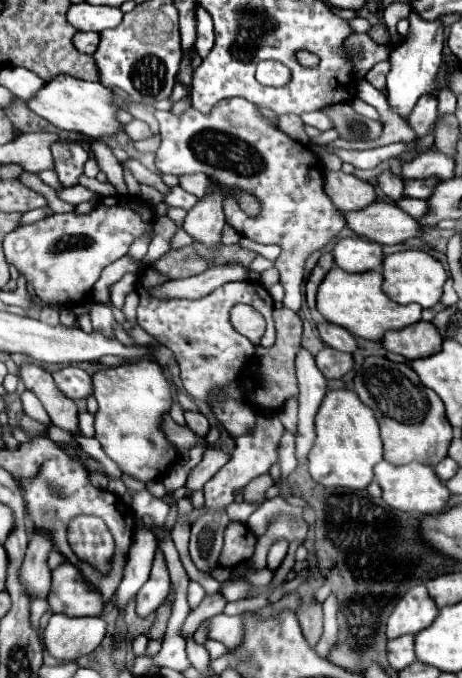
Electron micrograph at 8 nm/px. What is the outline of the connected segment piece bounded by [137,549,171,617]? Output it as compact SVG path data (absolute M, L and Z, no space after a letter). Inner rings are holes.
M157 549L149 581L137 593L137 615L147 617L149 613L153 613L165 601L169 593L169 585L171 585L171 579L169 579L167 561L163 553Z

